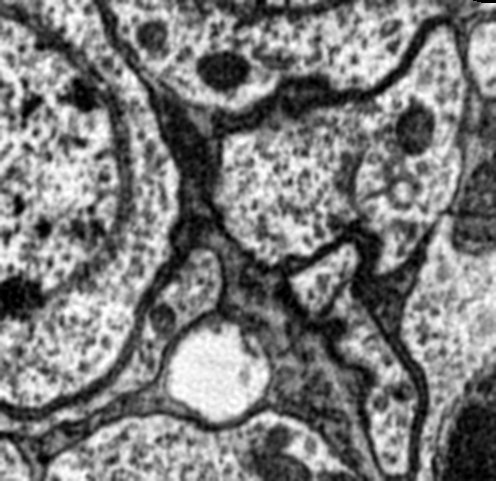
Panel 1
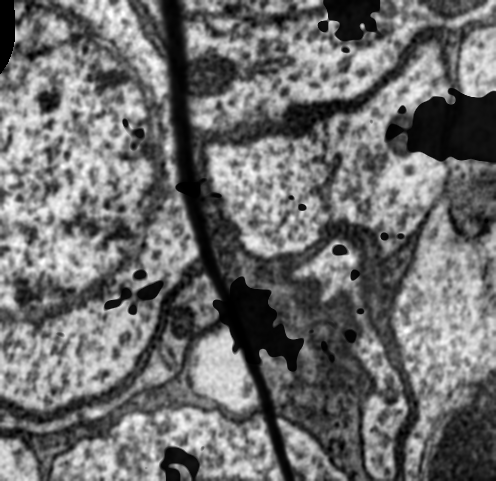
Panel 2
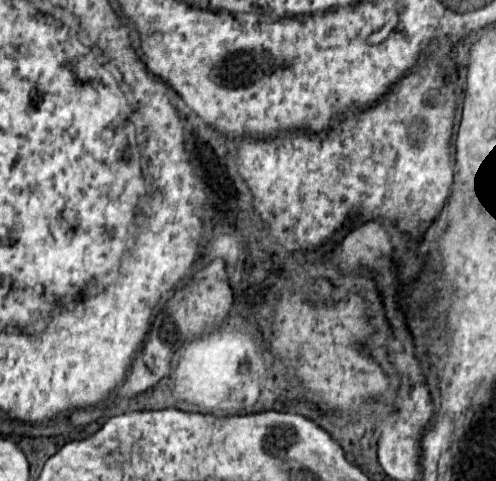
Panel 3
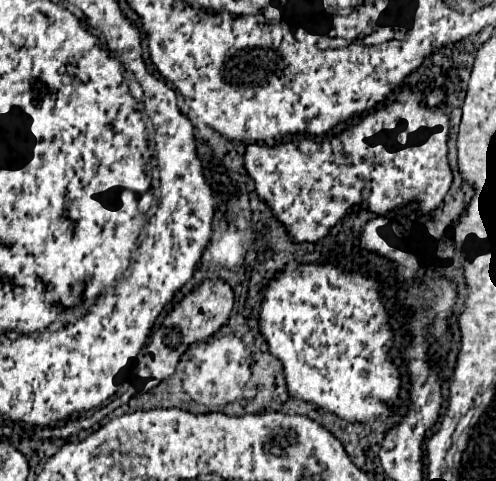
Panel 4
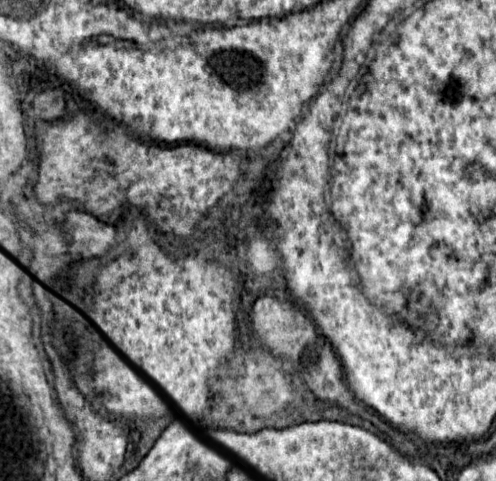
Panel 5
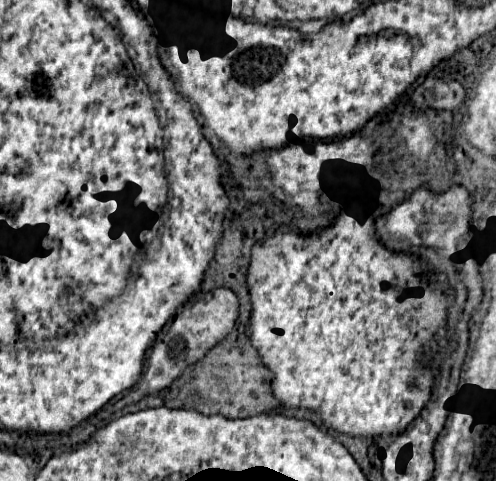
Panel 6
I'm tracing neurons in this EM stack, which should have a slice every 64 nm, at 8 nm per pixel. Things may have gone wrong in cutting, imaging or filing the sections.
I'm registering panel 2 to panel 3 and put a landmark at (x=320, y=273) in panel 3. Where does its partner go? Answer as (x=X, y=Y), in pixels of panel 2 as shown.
(x=307, y=276)

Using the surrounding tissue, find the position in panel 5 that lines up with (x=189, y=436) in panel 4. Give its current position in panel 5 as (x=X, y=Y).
(x=294, y=451)

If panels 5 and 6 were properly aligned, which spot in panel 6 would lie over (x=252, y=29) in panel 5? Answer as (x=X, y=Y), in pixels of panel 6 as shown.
(x=240, y=26)

